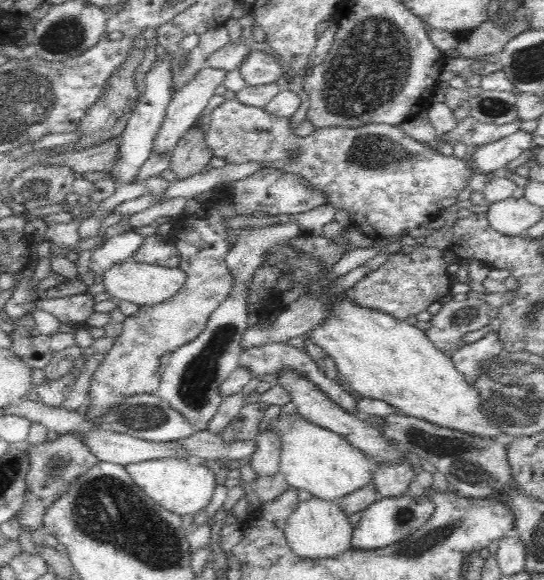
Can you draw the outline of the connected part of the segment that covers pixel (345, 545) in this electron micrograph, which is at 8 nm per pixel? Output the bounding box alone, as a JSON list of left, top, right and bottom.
[284,497,353,560]

